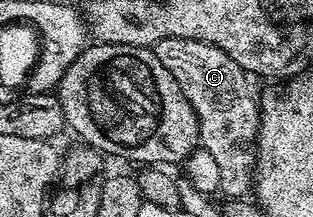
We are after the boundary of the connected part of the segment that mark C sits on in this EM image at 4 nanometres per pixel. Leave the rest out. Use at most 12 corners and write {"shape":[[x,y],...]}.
{"shape":[[165,38],[153,51],[197,114],[219,192],[257,176],[261,96],[229,54]]}

